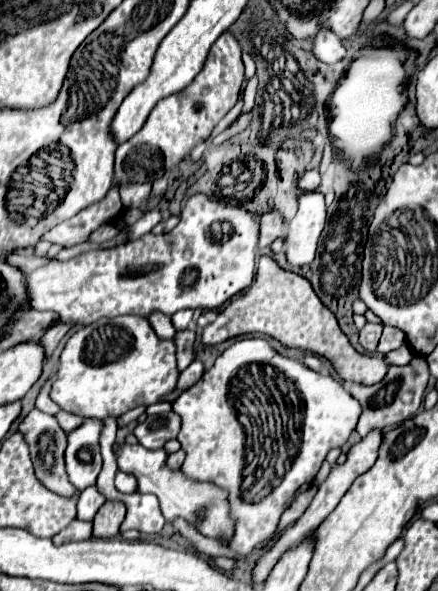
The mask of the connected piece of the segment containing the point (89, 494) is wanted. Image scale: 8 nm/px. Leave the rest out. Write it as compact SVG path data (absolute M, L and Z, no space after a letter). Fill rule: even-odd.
M97 487L93 489L85 489L81 491L81 497L79 497L79 513L77 513L77 519L83 519L83 521L93 521L99 507L105 503L105 497L97 491Z

